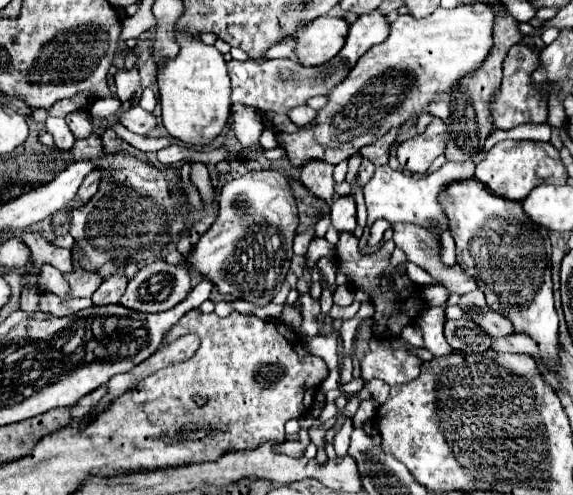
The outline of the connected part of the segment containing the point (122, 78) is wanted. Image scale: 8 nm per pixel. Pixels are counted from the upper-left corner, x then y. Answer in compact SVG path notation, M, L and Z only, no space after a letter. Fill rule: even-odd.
M133 67L133 69L119 69L113 79L115 79L115 87L117 87L117 99L123 101L123 103L129 101L133 97L133 93L139 91L141 81L139 81L137 67Z

